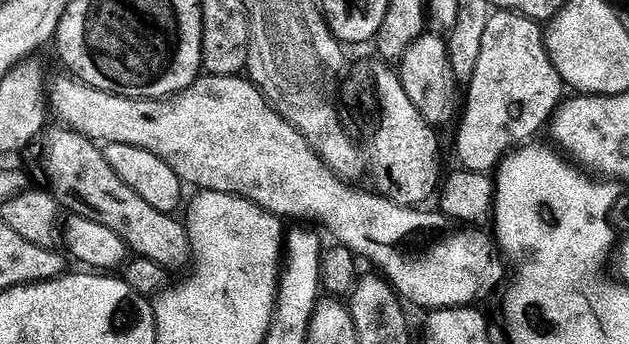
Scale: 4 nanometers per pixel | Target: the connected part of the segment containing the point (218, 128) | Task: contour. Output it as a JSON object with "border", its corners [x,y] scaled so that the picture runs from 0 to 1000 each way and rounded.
{"border":[[[320,218],[308,244],[296,253],[296,265],[262,282],[258,294],[211,294],[208,282],[189,282],[107,230],[91,247],[87,267],[81,267],[79,305],[84,320],[89,314],[91,334],[102,349],[97,355],[107,372],[165,422],[200,416],[207,427],[226,427],[226,439],[238,439],[238,451],[251,451],[251,462],[264,471],[286,512],[288,529],[300,541],[313,538],[313,552],[364,561],[366,570],[402,584],[412,608],[421,608],[447,637],[472,631],[477,648],[504,642],[534,686],[529,692],[539,709],[560,727],[568,750],[579,756],[580,747],[593,759],[644,878],[657,875],[674,904],[736,898],[757,881],[769,826],[782,805],[785,706],[777,680],[774,689],[762,677],[762,663],[738,660],[731,666],[733,677],[706,677],[700,689],[700,663],[709,654],[709,642],[698,616],[668,619],[674,613],[617,584],[591,555],[577,561],[566,549],[572,544],[547,526],[515,477],[490,407],[447,328],[439,326],[428,285],[388,230],[382,218]]]}

